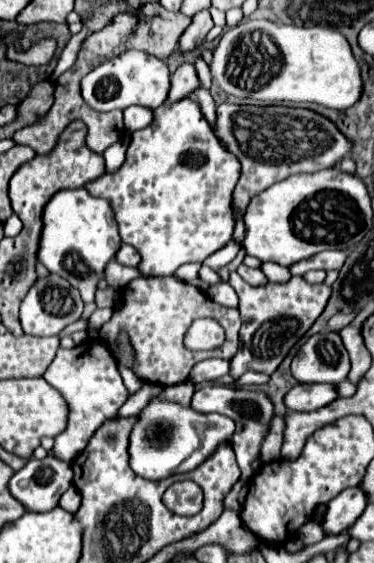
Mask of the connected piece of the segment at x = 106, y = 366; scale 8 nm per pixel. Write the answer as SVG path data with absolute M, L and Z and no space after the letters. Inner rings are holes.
M99 336L87 338L83 344L71 350L61 348L55 360L51 362L51 366L47 368L47 372L43 374L43 378L67 400L67 408L69 408L67 428L59 436L55 436L53 452L57 458L71 462L75 456L79 456L79 452L83 452L95 430L105 420L115 416L115 412L121 408L121 404L127 398L127 388L123 386L123 380L119 376L117 360L113 358L107 342Z

